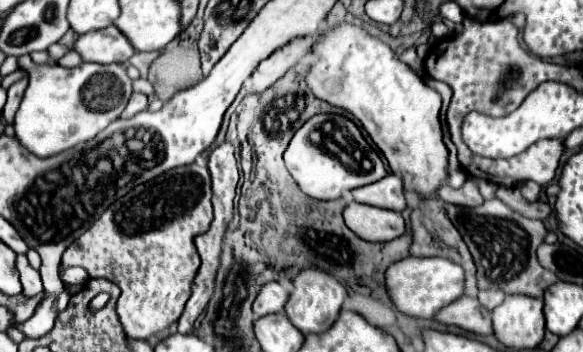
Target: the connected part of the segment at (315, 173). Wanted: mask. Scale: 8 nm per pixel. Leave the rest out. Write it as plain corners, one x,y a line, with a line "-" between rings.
314,115
292,137
286,153
286,167
298,187
314,199
340,199
344,191
364,187
388,175
374,145
346,117

